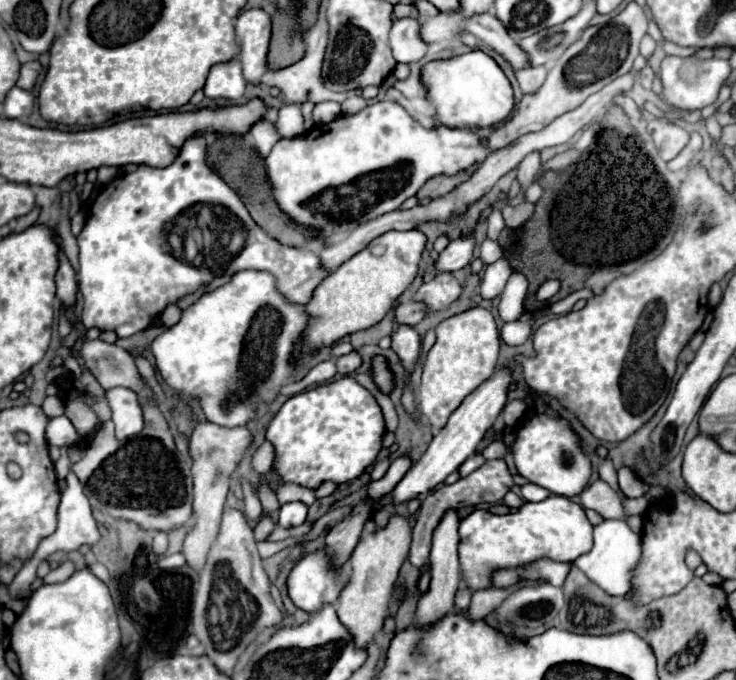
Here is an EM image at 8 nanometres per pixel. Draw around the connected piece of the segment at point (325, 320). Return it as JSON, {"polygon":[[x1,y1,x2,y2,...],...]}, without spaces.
{"polygon":[[388,231,376,237,368,247,356,253,352,259,342,263,332,271,314,291,312,301,306,305,306,311,312,315,308,329,304,333,304,345,308,353,340,341,342,337,370,329,388,313,392,303,404,293,418,273,420,255,424,251,426,237,424,233,412,231]]}

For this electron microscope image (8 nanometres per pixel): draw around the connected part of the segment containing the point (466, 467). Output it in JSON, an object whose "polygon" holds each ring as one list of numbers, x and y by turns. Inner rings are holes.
{"polygon":[[476,453,476,455,468,457,468,459,466,459,466,461,460,465,460,469,458,469,458,471,460,471,460,477,470,475,470,473,472,473,472,471,476,471,476,469,478,469,478,467,480,467,484,461,486,461,486,459,482,457,482,453]]}

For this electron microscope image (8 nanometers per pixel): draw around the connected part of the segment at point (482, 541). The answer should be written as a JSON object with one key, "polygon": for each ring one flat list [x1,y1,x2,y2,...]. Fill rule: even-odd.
{"polygon":[[550,495,540,503,524,503,514,513,494,515,488,509,474,509,460,521,460,571,462,581,470,591,482,591,494,587,492,575,498,569,526,567,538,559,552,561,576,561,580,555,592,549,594,525,588,521,580,503]]}

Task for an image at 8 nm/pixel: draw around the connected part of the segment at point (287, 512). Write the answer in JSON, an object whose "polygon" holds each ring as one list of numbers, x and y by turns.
{"polygon":[[292,501,292,503,284,503,278,511,278,523,282,527,296,527,296,525,302,525,304,519,306,519,306,513,308,513,308,507,300,501]]}

